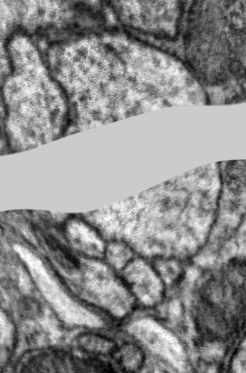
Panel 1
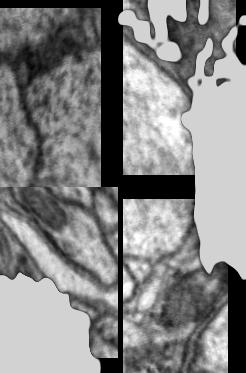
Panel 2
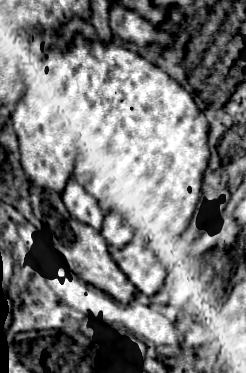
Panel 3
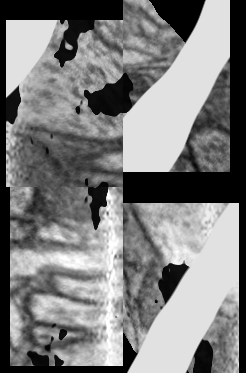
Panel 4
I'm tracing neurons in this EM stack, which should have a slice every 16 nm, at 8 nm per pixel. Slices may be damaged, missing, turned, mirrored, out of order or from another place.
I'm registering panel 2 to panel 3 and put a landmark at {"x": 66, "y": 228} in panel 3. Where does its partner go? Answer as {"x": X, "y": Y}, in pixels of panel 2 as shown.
{"x": 52, "y": 208}

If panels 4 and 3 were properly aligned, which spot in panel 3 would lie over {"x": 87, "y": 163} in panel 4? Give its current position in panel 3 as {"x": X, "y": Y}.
{"x": 158, "y": 37}

